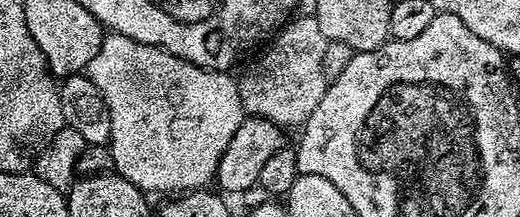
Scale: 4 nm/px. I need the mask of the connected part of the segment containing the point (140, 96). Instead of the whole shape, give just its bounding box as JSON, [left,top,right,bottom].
[85,32,245,192]

